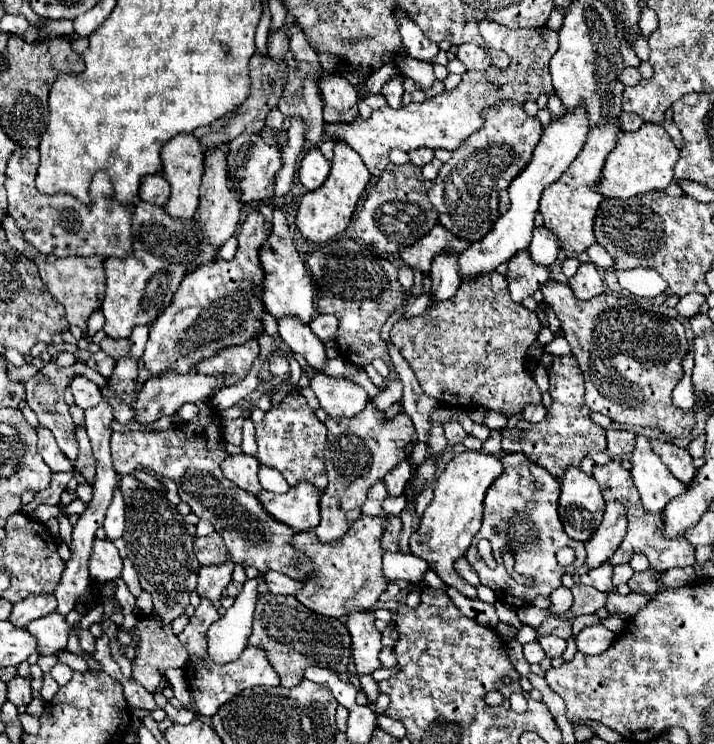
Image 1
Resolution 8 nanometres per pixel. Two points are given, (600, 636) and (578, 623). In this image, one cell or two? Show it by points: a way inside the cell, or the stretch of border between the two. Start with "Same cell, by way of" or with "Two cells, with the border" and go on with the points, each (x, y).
Two cells, with the border (575, 636), (578, 636), (580, 634), (580, 631), (582, 631), (584, 627), (589, 627), (590, 625), (600, 622)

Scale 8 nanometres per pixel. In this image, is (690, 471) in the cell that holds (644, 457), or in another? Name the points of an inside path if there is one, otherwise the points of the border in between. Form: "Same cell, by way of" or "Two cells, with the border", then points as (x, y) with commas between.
Two cells, with the border (651, 438), (650, 443), (654, 453), (660, 457), (662, 463), (672, 472), (672, 475), (675, 475), (676, 479), (679, 479), (687, 488)

